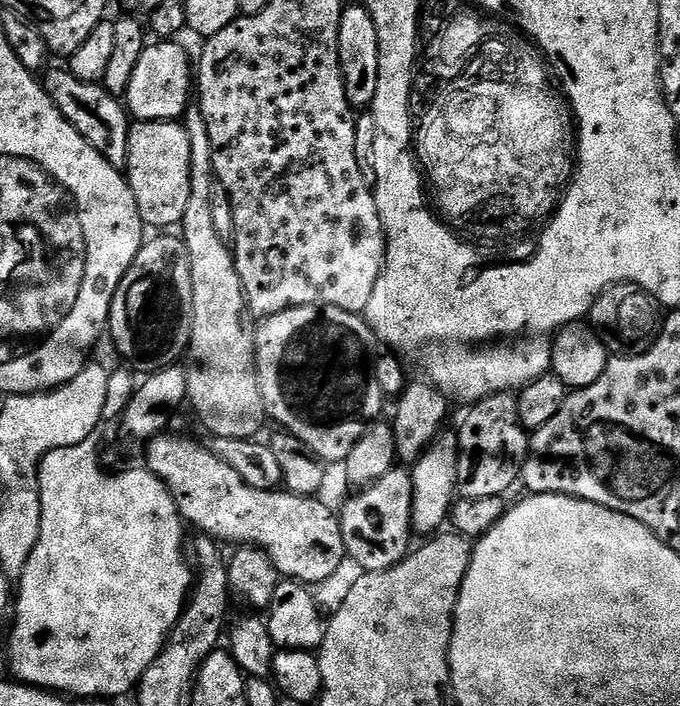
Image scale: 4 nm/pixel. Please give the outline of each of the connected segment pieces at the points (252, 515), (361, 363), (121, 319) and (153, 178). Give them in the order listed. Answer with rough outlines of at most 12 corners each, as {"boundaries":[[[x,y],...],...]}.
{"boundaries":[[[161,434],[146,467],[197,533],[305,586],[346,564],[323,499],[254,490]],[[315,304],[255,329],[265,413],[329,465],[381,403],[368,321]],[[183,238],[145,239],[112,299],[123,363],[179,365],[192,333]],[[183,123],[128,129],[128,185],[152,230],[190,199]]]}

